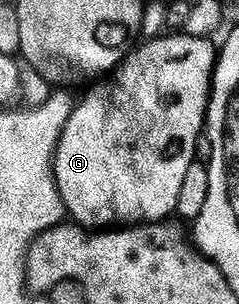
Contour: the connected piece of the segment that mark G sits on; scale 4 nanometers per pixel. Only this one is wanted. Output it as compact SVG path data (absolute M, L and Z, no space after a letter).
M170 31L167 37L164 35L151 36L143 40L143 45L131 48L130 52L122 58L120 64L113 70L111 81L90 89L81 98L77 98L76 104L70 110L66 122L58 135L58 141L54 147L52 170L54 173L54 186L62 200L62 208L70 213L75 222L83 227L110 227L115 223L149 223L169 218L178 208L178 195L180 183L184 183L184 175L188 167L194 162L194 148L198 138L203 136L206 123L206 108L210 102L210 80L214 74L214 62L216 60L216 45L210 37L197 37L185 31Z

